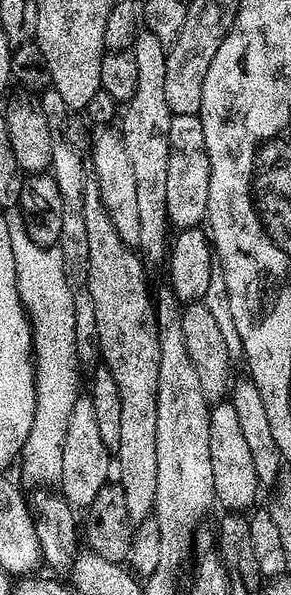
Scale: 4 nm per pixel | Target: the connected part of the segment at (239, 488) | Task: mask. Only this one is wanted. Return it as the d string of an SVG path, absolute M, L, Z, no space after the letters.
M230 401L216 403L209 417L209 457L213 461L213 485L218 506L231 513L243 513L256 506L255 498L261 494L257 468L253 465L253 449L245 441L237 409Z

